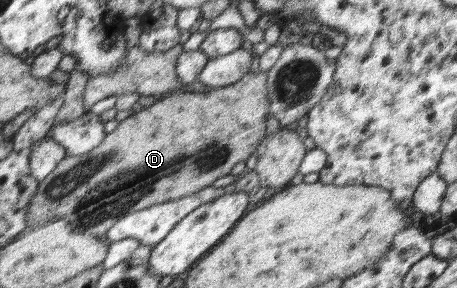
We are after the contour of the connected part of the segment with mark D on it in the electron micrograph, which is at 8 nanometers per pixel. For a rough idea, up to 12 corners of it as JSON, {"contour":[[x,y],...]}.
{"contour":[[267,73],[169,94],[67,156],[29,205],[104,238],[265,137]]}

